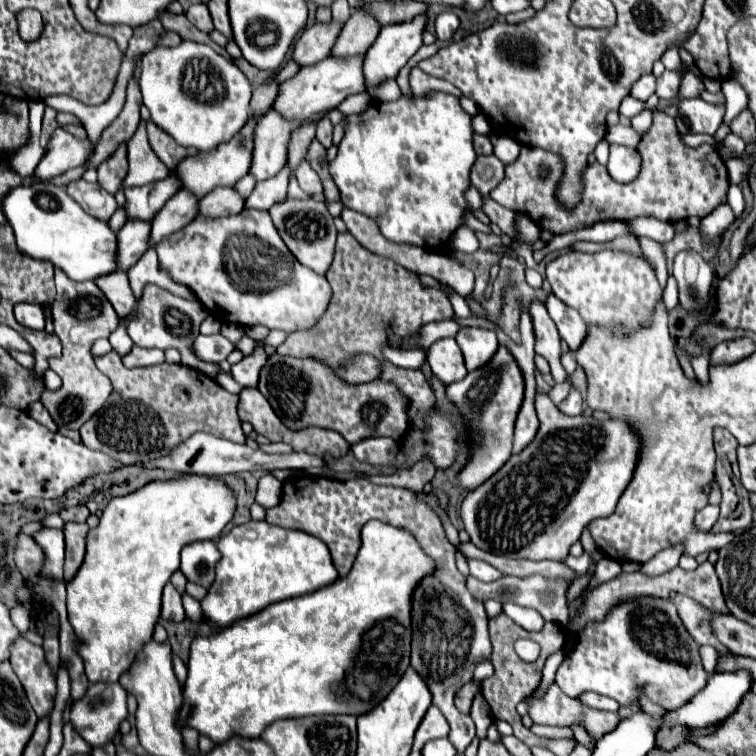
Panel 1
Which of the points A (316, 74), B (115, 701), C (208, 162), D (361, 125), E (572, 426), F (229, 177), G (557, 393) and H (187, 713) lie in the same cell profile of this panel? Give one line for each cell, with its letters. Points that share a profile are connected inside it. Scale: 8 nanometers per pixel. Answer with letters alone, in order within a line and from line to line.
A
B
C F
D
E
G
H

